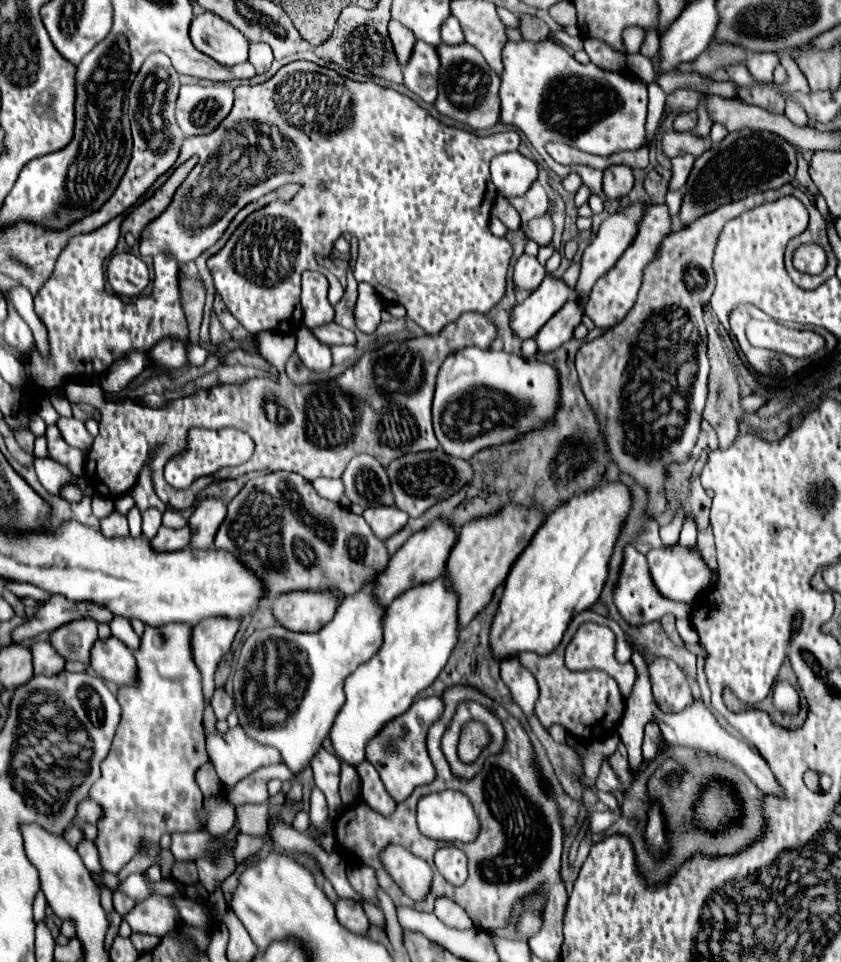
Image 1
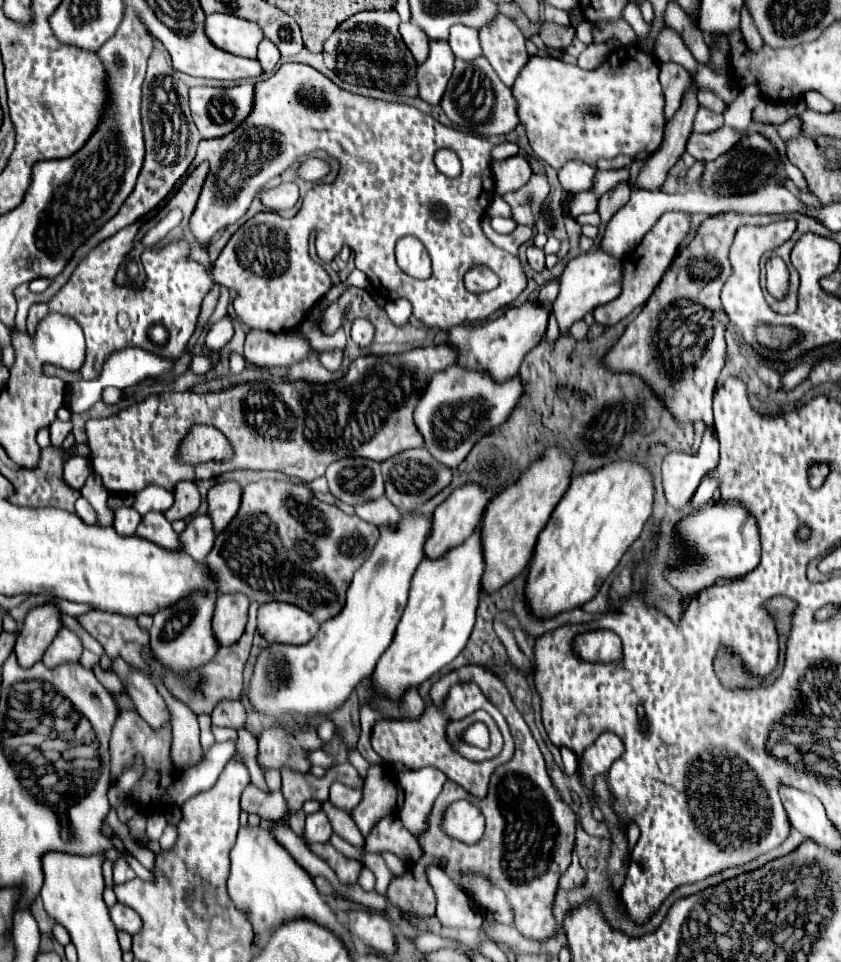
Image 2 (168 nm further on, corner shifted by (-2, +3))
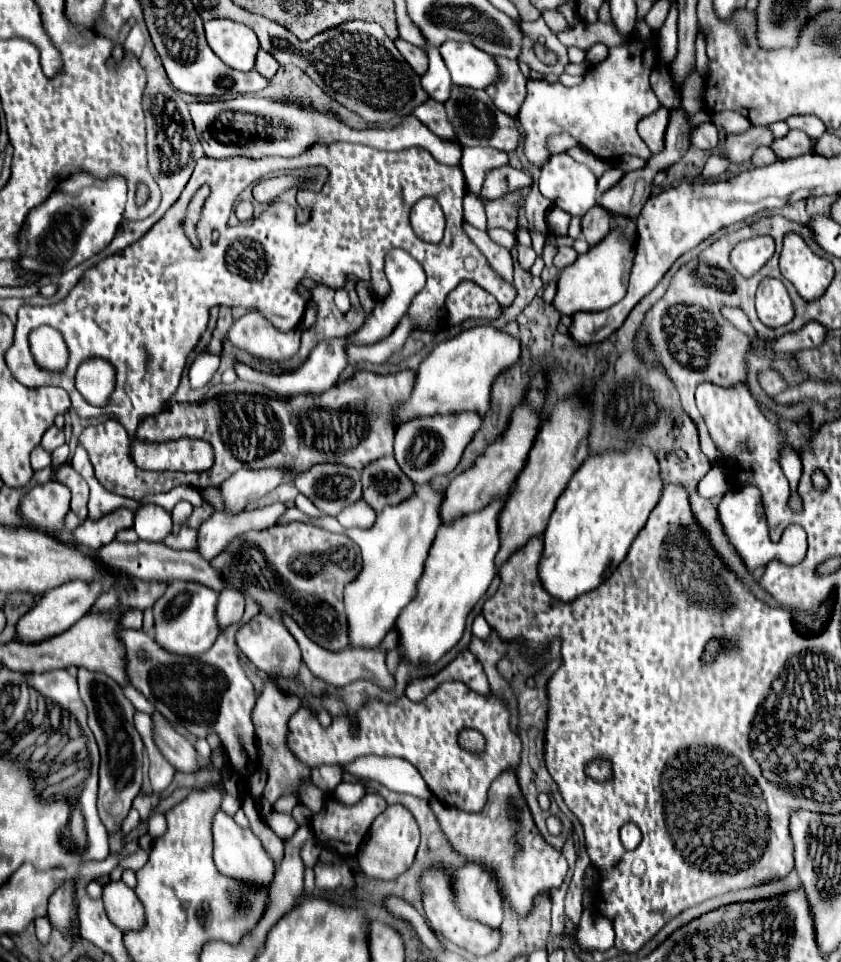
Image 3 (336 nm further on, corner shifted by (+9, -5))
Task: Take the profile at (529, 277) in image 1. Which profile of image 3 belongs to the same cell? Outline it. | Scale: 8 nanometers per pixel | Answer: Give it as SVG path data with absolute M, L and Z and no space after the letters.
M522 245L518 247L518 263L524 271L530 271L534 259L536 259L536 253L532 251L532 247L522 247Z

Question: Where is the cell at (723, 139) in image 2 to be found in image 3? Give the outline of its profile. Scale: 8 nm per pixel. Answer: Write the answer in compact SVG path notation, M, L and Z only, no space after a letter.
M750 127L746 133L726 135L722 143L722 157L730 163L748 163L760 145L772 145L772 141L774 137L768 127Z

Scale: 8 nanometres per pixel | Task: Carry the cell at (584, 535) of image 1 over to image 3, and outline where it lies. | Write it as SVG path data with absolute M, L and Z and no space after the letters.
M648 447L588 457L560 495L544 531L544 555L538 563L542 587L564 603L596 589L626 557L630 541L644 527L660 495L658 461Z

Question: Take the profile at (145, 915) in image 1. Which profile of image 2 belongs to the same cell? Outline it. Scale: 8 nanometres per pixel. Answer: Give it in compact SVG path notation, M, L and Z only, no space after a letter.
M115 903L113 907L109 907L109 913L111 913L111 921L113 921L117 931L127 931L127 933L137 933L139 931L141 919L131 907Z

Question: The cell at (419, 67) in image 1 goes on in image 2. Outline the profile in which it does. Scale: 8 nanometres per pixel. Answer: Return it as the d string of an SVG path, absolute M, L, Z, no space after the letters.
M431 41L429 57L417 69L419 97L431 105L439 105L451 73L453 73L451 47L447 45L447 41Z

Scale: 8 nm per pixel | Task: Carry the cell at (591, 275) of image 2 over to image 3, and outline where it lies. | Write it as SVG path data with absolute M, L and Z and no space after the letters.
M610 231L610 235L598 245L590 247L588 253L578 255L578 259L560 271L556 297L552 301L554 309L560 315L576 315L580 311L602 311L618 303L628 287L628 273L632 267L634 243L624 239L618 231Z

